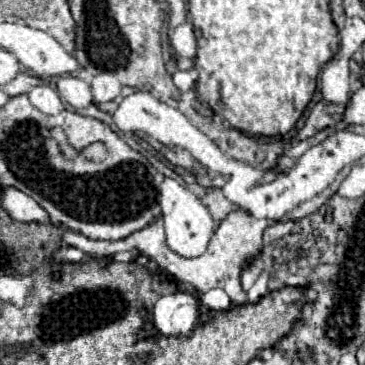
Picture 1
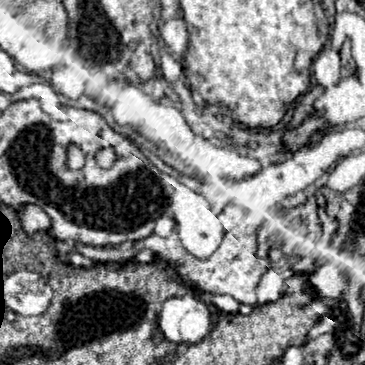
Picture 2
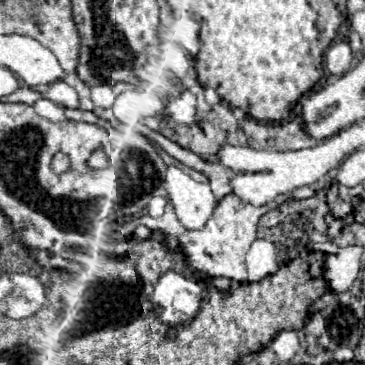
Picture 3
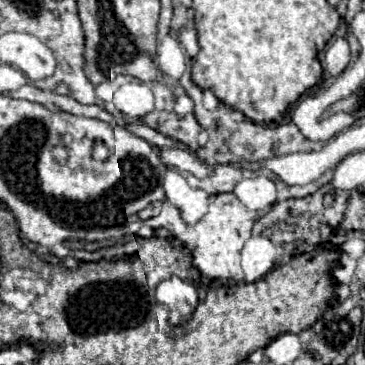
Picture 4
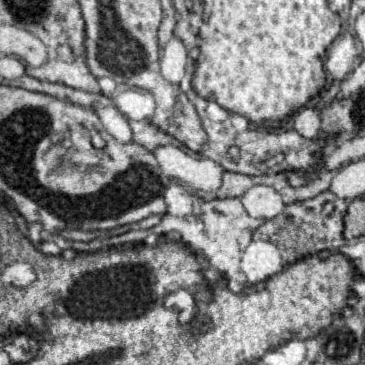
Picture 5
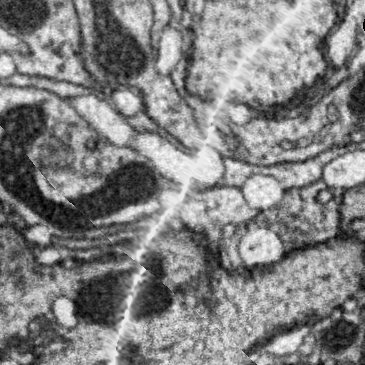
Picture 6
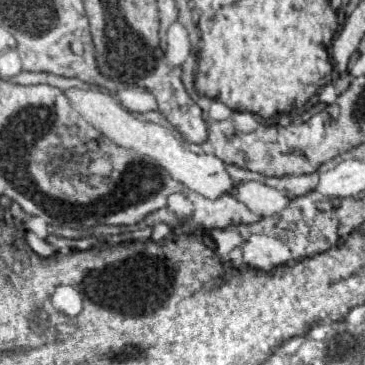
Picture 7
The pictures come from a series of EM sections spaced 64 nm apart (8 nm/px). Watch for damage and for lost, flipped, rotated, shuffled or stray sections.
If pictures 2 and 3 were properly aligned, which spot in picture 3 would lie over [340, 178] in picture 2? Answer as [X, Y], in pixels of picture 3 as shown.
[351, 173]

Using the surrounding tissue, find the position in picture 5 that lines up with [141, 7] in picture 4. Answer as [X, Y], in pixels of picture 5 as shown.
[143, 16]

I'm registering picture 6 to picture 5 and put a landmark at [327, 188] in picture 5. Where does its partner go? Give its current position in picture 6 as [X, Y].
[325, 179]

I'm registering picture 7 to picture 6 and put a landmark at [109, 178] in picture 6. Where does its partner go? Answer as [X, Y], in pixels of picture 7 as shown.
[116, 179]

